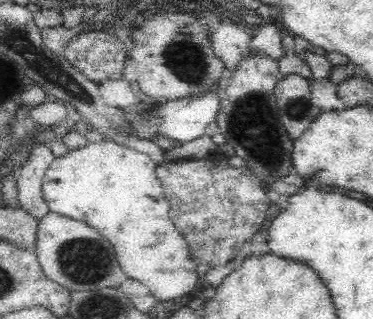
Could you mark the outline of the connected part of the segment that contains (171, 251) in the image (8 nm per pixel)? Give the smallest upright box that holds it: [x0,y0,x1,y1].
[42,140,201,302]

